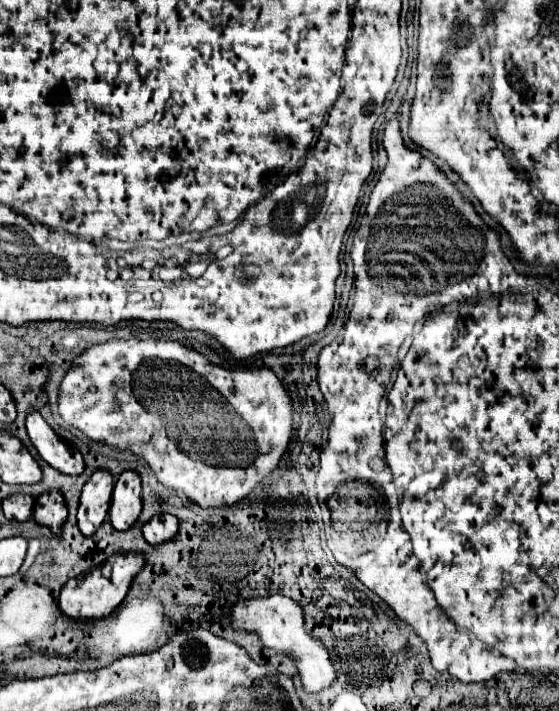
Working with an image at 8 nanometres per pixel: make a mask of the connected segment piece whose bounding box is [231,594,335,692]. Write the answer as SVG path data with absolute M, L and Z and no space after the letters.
M275 594L275 596L267 596L267 598L239 600L233 604L231 614L233 614L233 626L235 628L255 632L267 648L281 652L295 662L305 692L321 692L335 682L335 668L333 668L327 646L319 638L313 638L305 630L303 608L297 602L293 602L291 598Z

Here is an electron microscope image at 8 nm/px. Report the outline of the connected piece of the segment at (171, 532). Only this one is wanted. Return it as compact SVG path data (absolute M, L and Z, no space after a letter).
M169 514L157 516L143 526L143 536L151 546L173 542L177 538L177 532L179 532L179 520Z

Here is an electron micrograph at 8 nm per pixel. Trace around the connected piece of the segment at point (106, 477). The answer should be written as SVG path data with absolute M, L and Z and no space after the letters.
M97 470L81 492L81 504L77 514L77 526L83 536L93 536L107 520L109 502L113 492L113 478L105 470Z

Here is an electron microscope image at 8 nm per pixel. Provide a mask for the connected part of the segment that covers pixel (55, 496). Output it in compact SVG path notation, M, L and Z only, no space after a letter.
M47 492L47 494L41 494L37 500L35 500L35 516L33 520L41 526L47 526L51 528L53 534L61 536L61 528L67 520L67 506L65 506L65 500L59 492Z

